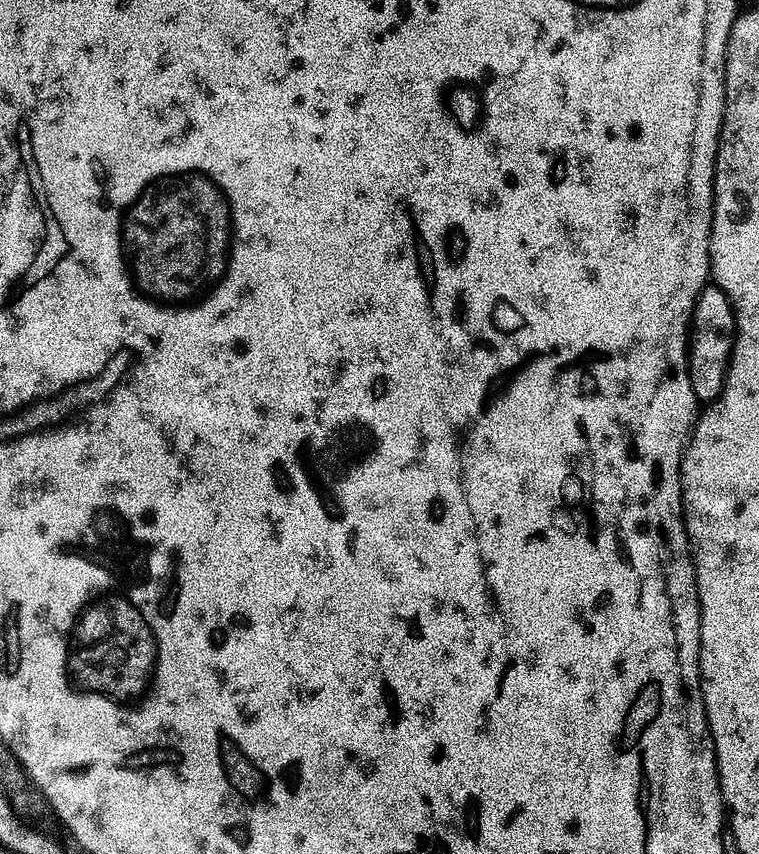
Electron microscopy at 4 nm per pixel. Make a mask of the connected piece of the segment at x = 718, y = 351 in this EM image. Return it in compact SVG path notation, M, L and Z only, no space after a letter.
M703 288L692 311L692 323L688 338L688 373L697 401L707 406L716 403L724 392L724 379L728 376L728 364L732 361L732 347L736 344L736 311L728 295L720 288Z

